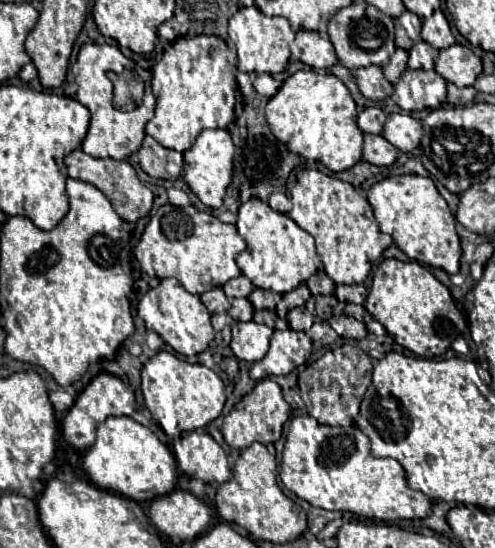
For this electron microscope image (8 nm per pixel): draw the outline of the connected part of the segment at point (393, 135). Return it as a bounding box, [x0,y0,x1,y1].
[382,115,422,151]

